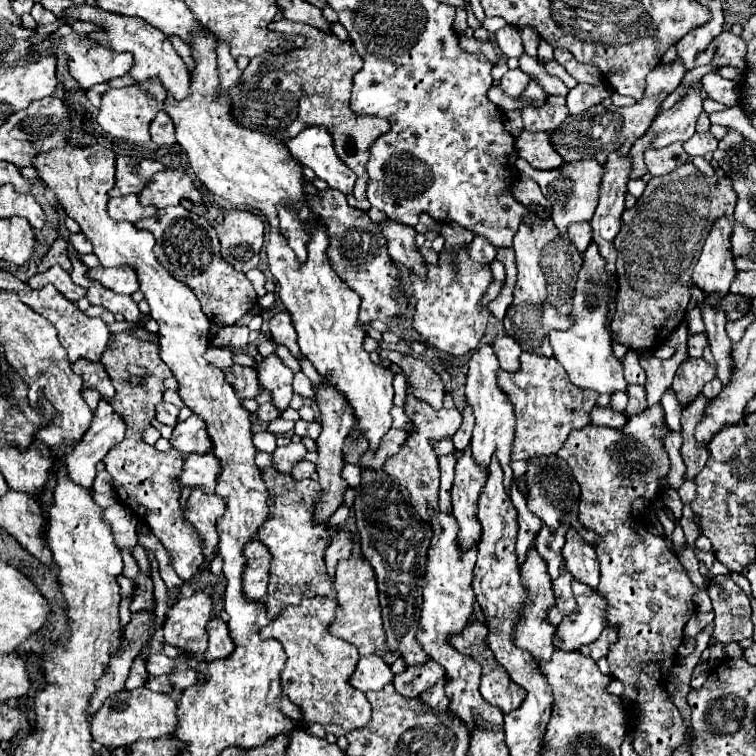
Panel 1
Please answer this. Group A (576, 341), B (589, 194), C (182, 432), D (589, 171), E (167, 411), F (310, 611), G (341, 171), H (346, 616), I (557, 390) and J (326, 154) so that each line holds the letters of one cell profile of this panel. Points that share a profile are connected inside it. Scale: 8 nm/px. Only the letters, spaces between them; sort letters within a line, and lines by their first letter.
A
B D
C
E
F
G J
H
I

